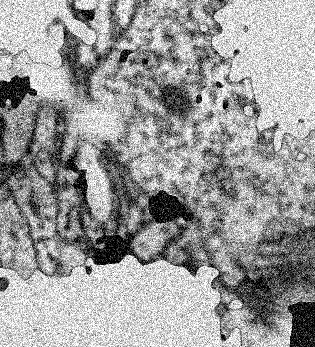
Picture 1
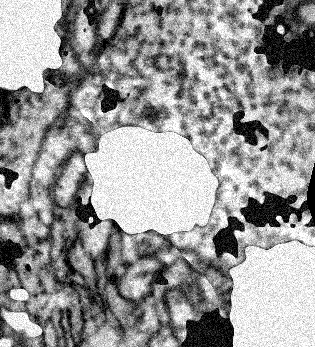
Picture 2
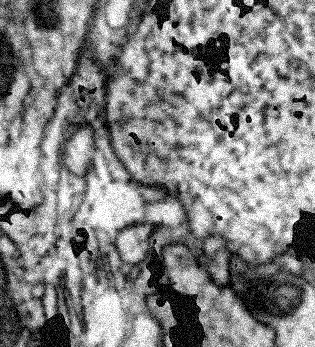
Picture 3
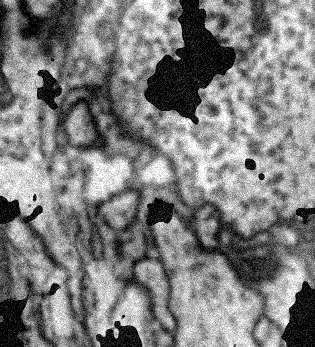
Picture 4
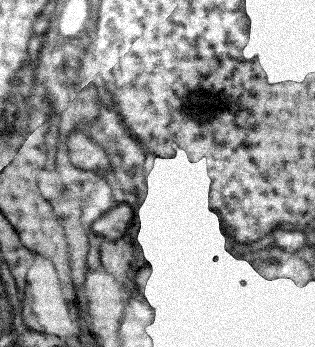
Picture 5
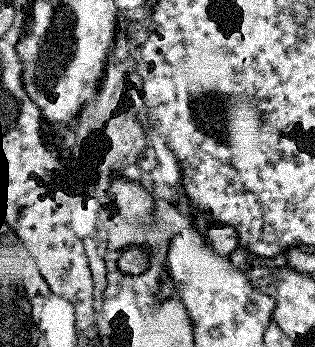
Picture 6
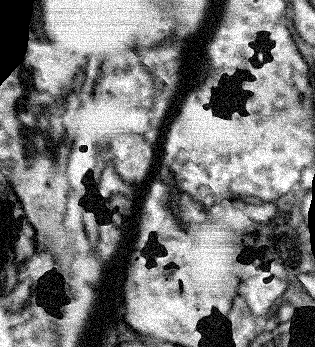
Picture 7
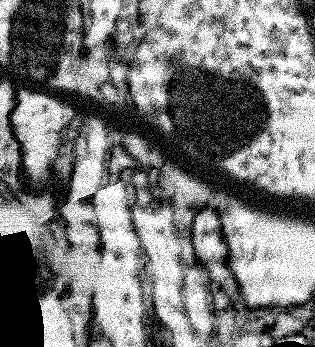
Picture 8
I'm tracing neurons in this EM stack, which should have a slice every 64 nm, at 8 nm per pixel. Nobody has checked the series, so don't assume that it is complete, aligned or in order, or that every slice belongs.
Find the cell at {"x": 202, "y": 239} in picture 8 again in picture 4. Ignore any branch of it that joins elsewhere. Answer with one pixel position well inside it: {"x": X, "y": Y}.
{"x": 150, "y": 272}

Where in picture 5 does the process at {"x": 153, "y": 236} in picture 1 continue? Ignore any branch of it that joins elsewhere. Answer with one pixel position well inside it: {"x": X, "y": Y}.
{"x": 113, "y": 226}

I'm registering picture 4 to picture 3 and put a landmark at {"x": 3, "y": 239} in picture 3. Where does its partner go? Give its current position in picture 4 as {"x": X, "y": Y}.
{"x": 9, "y": 239}

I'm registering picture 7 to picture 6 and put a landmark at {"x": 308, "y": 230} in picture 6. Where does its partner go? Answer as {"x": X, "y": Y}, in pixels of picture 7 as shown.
{"x": 255, "y": 180}

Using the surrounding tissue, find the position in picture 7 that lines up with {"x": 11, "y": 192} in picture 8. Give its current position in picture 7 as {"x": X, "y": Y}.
{"x": 0, "y": 186}

